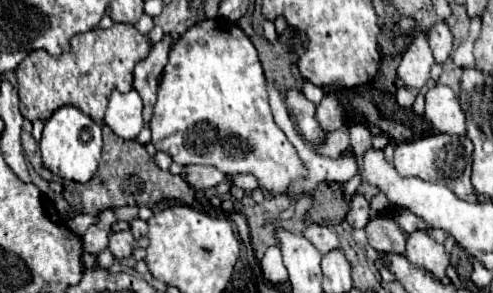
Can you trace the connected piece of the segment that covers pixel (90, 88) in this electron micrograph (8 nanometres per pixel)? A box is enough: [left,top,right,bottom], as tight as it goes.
[16,23,150,121]

